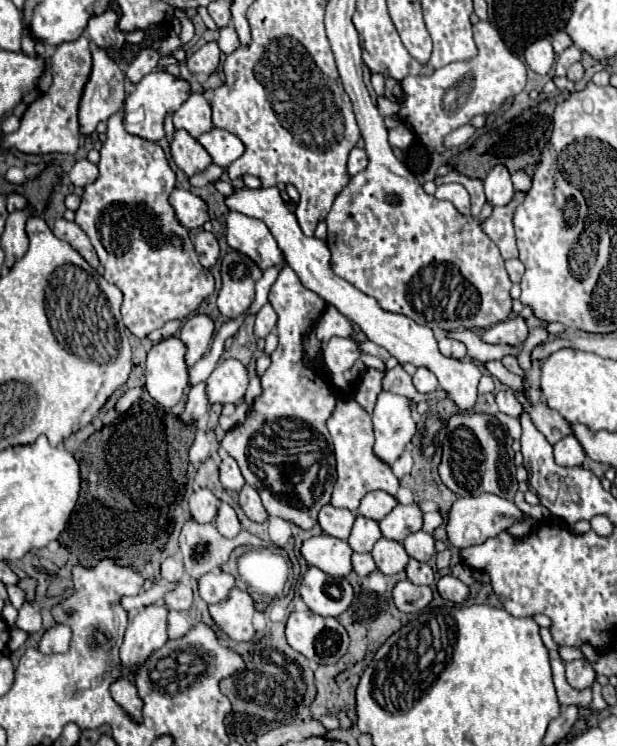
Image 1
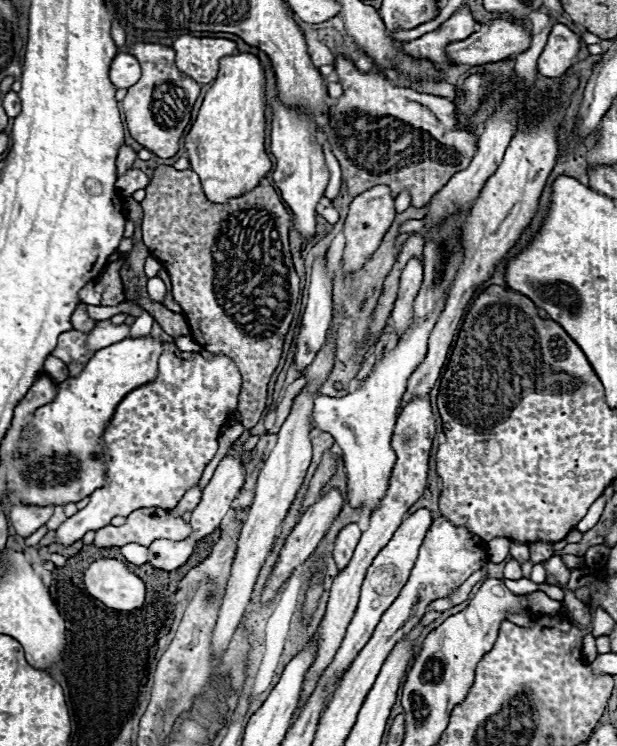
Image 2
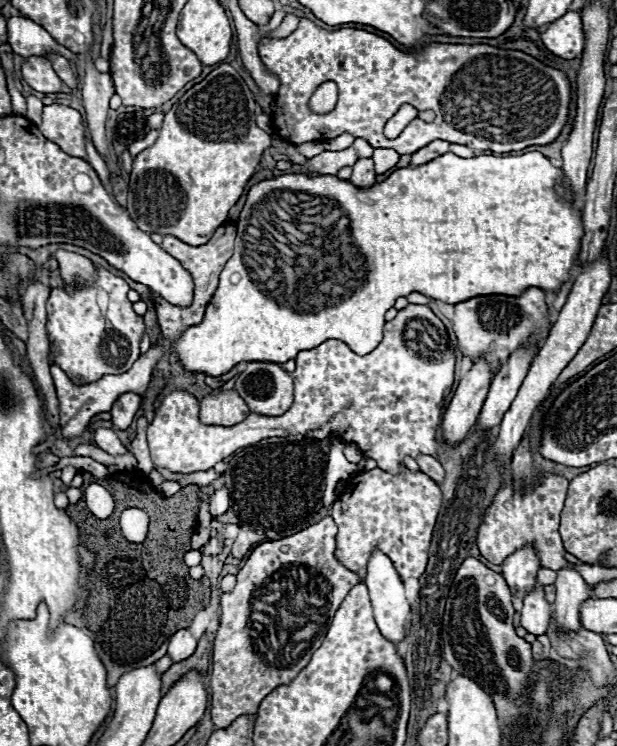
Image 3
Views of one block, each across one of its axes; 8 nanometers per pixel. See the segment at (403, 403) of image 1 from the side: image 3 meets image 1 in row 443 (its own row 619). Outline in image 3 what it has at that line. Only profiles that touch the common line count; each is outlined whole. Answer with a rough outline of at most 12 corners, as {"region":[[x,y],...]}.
{"region":[[372,552],[364,584],[382,636],[406,638],[410,604],[392,560]]}

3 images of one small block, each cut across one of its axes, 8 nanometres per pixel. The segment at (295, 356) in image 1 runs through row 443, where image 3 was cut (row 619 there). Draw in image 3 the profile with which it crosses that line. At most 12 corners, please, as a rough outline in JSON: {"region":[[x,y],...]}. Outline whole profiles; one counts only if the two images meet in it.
{"region":[[330,516],[258,544],[222,594],[212,722],[254,714],[360,580]]}

